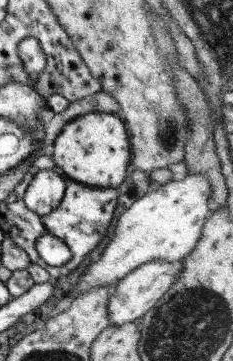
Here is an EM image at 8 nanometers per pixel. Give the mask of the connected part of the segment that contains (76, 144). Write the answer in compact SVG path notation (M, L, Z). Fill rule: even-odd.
M87 112L75 116L55 137L51 144L53 162L71 180L95 188L115 188L127 178L130 144L124 123L117 114Z

